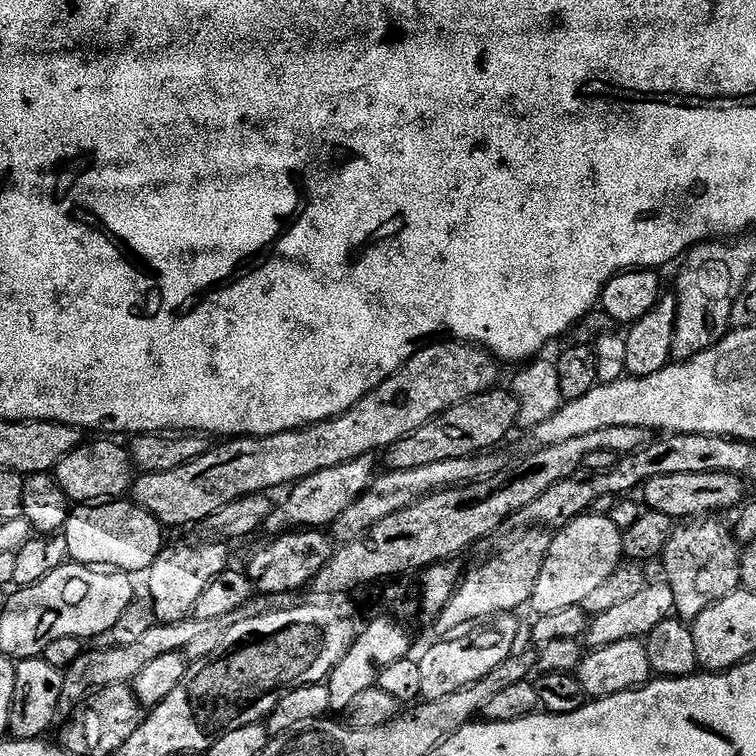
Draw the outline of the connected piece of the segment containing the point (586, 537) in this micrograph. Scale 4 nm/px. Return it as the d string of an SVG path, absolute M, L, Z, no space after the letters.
M585 514L571 520L553 535L546 562L542 562L542 574L538 574L538 586L534 586L530 601L533 613L545 616L554 614L554 610L566 610L566 606L583 605L584 599L620 567L623 554L622 529L614 526L611 515Z

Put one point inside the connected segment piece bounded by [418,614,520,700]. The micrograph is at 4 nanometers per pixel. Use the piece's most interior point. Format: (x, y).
(453, 664)

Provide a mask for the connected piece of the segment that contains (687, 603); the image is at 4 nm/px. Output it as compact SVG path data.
M696 518L673 527L664 547L662 565L666 582L674 590L675 615L685 622L691 622L714 602L726 598L741 587L740 557L738 541L720 518Z

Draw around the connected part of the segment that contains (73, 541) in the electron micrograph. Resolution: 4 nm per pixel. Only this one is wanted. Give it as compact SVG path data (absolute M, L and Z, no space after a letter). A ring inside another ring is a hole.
M124 498L73 507L62 534L66 538L68 555L75 563L103 566L129 574L143 573L151 568L166 544L166 532L160 521Z

